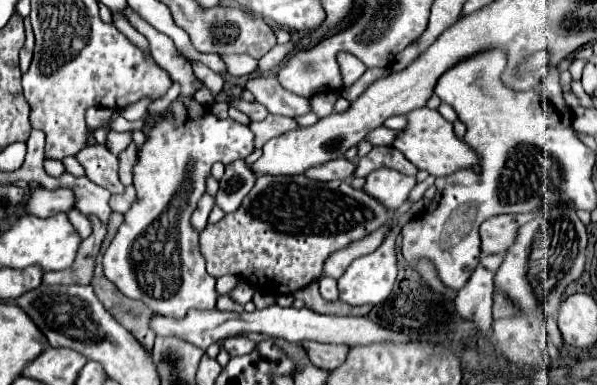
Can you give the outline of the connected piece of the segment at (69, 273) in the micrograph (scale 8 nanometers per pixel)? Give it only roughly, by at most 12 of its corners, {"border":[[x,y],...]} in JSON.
{"border":[[93,222],[73,266],[47,272],[43,284],[91,284],[107,230]]}

